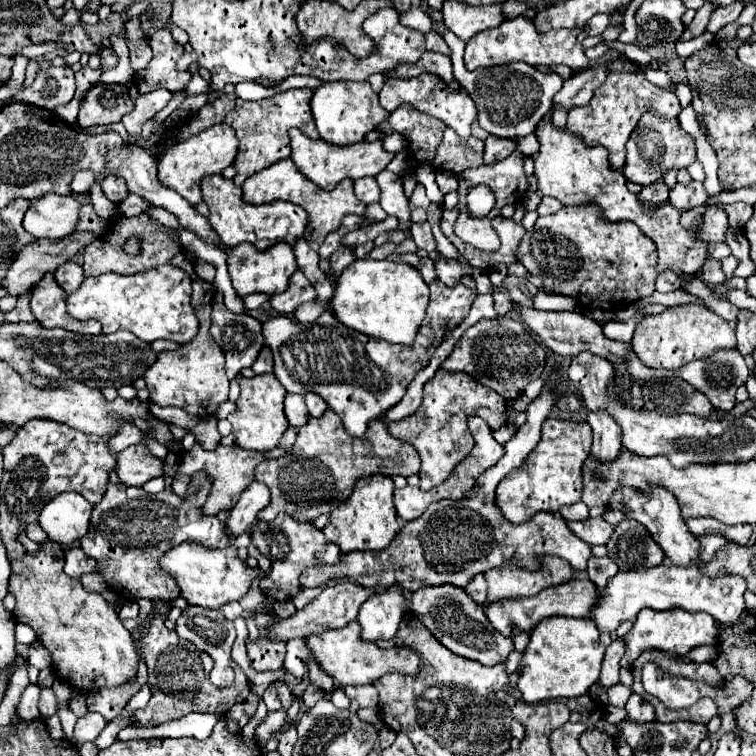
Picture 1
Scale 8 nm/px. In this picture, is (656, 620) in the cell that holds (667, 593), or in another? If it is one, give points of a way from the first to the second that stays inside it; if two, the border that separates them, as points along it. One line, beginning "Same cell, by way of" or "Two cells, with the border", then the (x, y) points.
Two cells, with the border (633, 622), (637, 618), (639, 611), (642, 611), (644, 608), (659, 611), (680, 609), (690, 611), (691, 613), (705, 612), (712, 615), (716, 621)

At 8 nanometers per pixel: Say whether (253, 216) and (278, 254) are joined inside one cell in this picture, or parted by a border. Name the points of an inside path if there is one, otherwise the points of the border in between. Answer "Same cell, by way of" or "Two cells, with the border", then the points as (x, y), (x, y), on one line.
Two cells, with the border (229, 249), (238, 247), (244, 242), (251, 243), (259, 251), (269, 249), (276, 242), (290, 243), (294, 246)

